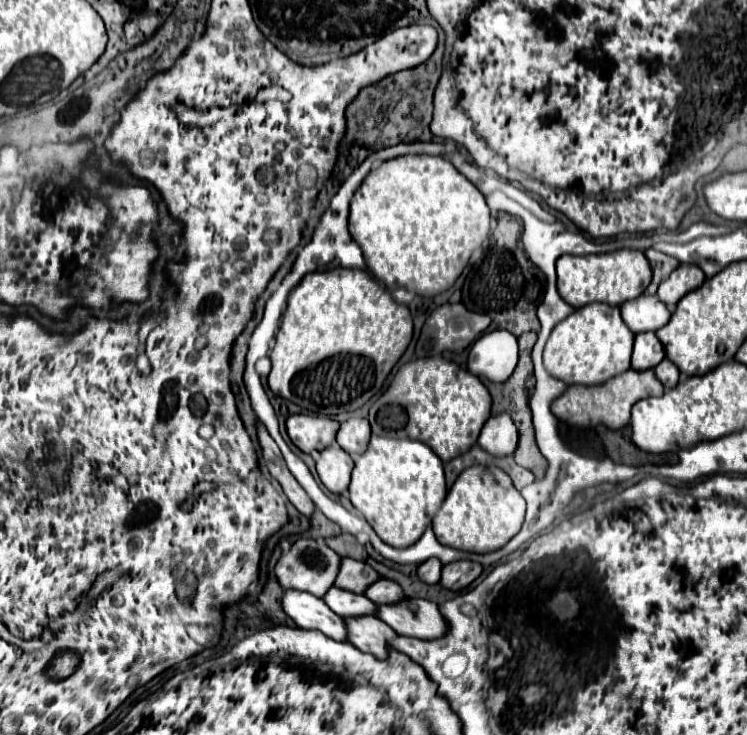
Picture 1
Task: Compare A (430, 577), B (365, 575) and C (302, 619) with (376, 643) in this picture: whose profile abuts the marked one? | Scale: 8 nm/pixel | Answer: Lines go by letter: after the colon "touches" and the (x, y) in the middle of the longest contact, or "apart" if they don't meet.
A: apart
B: apart
C: touches (346, 629)

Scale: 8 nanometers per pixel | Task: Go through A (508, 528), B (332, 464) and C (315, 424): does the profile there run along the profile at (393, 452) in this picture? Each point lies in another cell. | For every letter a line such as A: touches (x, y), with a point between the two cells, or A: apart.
A: touches (440, 506)
B: touches (351, 475)
C: apart

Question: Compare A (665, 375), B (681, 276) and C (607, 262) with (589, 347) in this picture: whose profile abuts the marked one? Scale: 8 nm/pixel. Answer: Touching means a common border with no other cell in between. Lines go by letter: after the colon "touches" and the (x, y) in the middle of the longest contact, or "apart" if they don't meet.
A: apart
B: apart
C: touches (597, 302)

